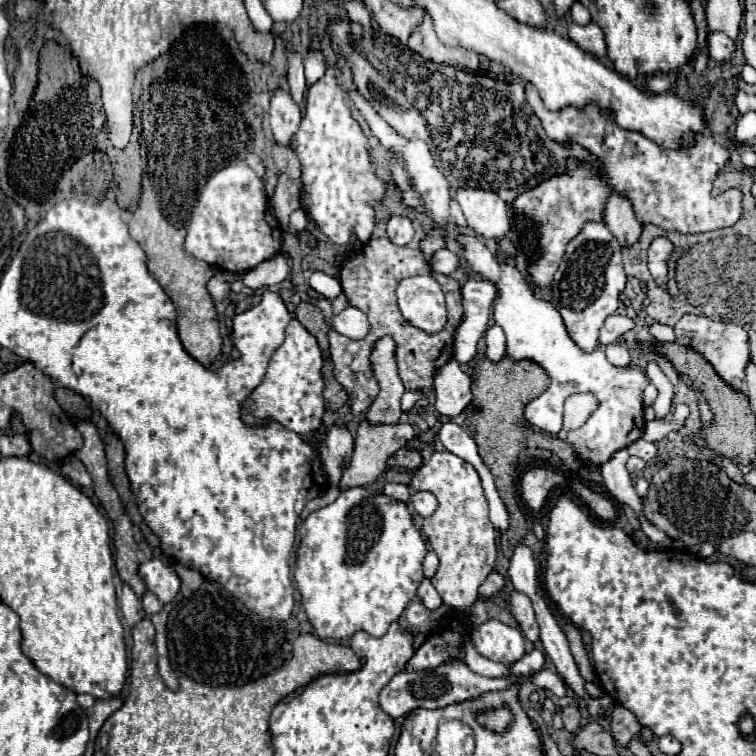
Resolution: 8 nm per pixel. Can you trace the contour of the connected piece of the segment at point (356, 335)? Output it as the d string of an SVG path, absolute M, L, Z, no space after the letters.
M352 306L344 308L340 314L336 314L332 318L332 328L338 334L342 334L346 338L352 338L352 340L362 340L370 330L366 314L358 308L352 308Z

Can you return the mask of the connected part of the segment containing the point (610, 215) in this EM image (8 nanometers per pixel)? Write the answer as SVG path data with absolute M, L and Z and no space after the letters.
M610 192L604 204L604 222L608 224L608 228L612 230L612 234L618 238L622 246L634 244L642 232L634 216L632 202L618 192Z

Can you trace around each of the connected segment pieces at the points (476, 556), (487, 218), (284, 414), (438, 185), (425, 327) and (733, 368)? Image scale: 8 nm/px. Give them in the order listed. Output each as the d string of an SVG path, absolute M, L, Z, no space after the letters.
M434 452L426 466L422 466L410 484L414 490L428 490L436 496L438 508L432 516L424 518L422 532L428 538L430 548L440 558L440 568L432 578L434 588L442 596L444 604L452 606L456 614L466 624L464 634L464 662L476 674L486 678L502 678L510 674L510 666L502 662L490 662L488 658L480 656L470 640L470 608L478 598L478 588L492 572L496 562L496 530L488 520L488 502L484 490L480 486L480 478L466 460L450 454L450 452Z
M460 188L456 200L462 206L462 212L478 236L486 240L500 240L508 230L508 206L498 194L478 188Z
M294 318L286 328L284 344L270 358L264 380L258 386L260 402L242 404L242 420L246 426L266 426L270 420L282 424L286 430L296 432L304 442L310 442L322 426L322 414L326 410L322 398L322 354L316 338Z
M352 90L352 92L350 92L350 100L352 100L352 104L360 110L360 114L364 116L364 120L368 122L370 130L374 136L378 138L380 143L385 148L404 156L404 160L406 160L406 168L408 168L408 172L410 172L410 176L412 176L412 180L414 180L414 186L416 186L416 190L422 194L424 204L428 206L430 216L432 216L432 220L436 222L434 232L432 232L432 234L428 234L428 236L420 242L422 252L424 252L424 258L426 258L426 260L430 260L430 258L432 258L432 254L434 254L436 250L444 248L444 238L442 238L442 234L440 234L440 232L442 232L442 228L444 228L444 224L448 222L448 216L450 216L450 210L448 210L448 202L450 202L450 184L446 182L446 176L444 176L444 174L440 172L440 168L436 166L434 156L430 154L430 150L428 150L426 142L418 142L418 140L404 142L404 140L400 140L400 136L398 136L397 132L394 131L387 122L380 118L376 110L370 106L370 102L366 102L366 98L362 98L356 90Z
M430 276L404 278L396 290L398 308L406 322L416 326L426 334L438 334L446 322L446 302L444 292L438 282Z
M684 316L676 326L676 342L682 346L690 346L692 350L700 352L720 374L720 378L730 384L734 390L744 388L744 368L750 360L750 342L748 342L748 332L738 326L738 324L726 324L726 322L714 322L704 316Z

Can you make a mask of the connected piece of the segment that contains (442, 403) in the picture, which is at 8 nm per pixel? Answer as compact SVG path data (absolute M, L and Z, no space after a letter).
M456 360L446 362L434 376L434 410L450 418L458 416L464 406L472 402L470 384L470 376L460 370L460 364Z

